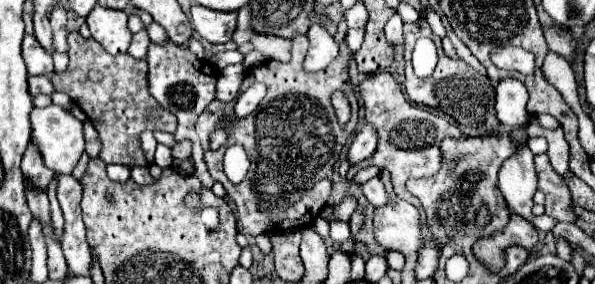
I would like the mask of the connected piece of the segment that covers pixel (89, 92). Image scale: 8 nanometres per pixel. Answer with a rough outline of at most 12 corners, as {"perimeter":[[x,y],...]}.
{"perimeter":[[70,32],[52,76],[102,138],[106,164],[144,166],[144,130],[176,130],[148,64]]}

